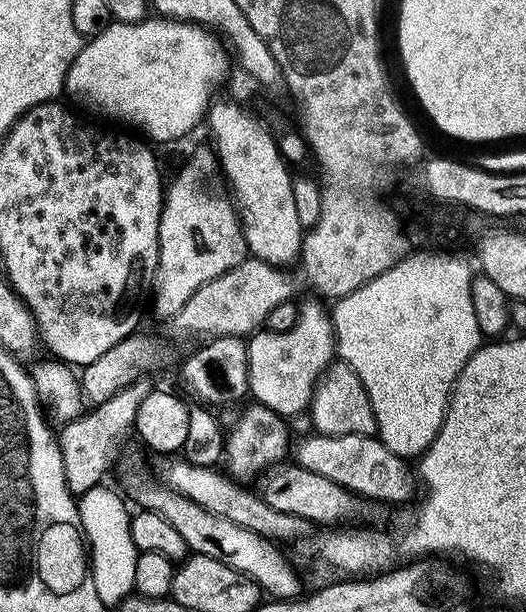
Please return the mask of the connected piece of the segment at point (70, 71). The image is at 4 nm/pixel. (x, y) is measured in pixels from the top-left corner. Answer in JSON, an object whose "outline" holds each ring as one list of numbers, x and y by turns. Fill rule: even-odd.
{"outline":[[147,18,135,24,110,23,78,49,64,72,64,92,78,104,103,112,114,120,143,128,151,141,166,144,186,136,198,123,203,123,218,83,226,76,227,49,209,27,173,18]]}

